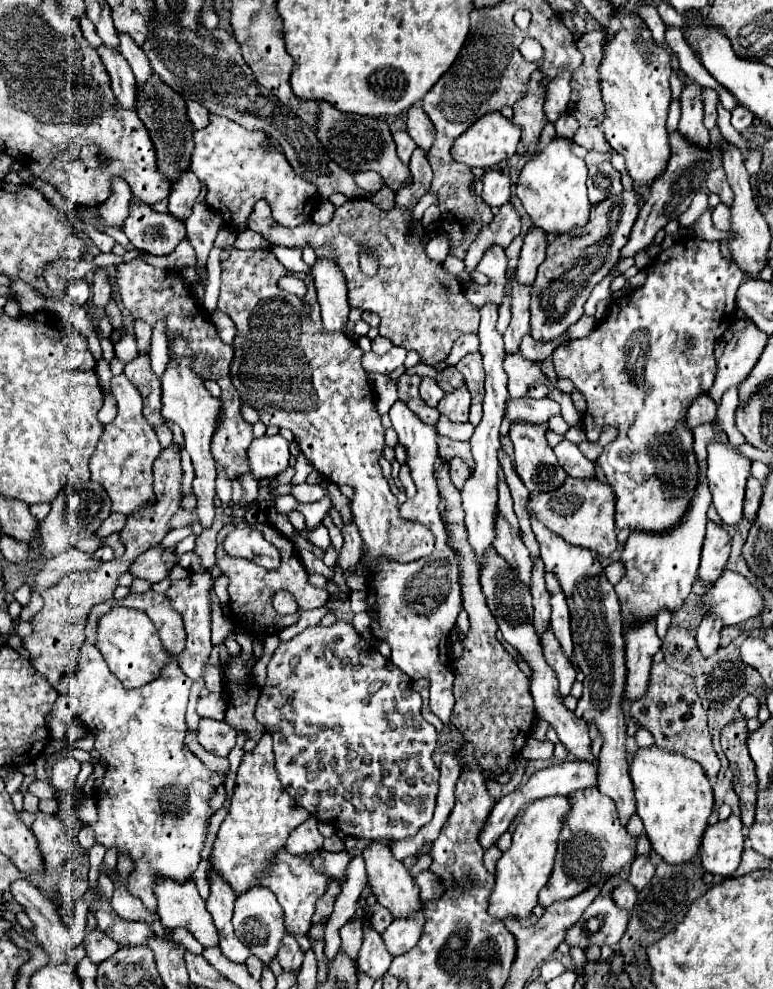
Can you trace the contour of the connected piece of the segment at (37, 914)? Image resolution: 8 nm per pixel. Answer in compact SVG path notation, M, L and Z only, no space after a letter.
M15 881L11 887L15 901L25 907L25 913L35 923L35 937L43 945L45 953L49 955L49 965L63 965L67 963L67 949L73 945L69 927L63 925L59 911L49 897L45 897L39 889L31 887L27 881Z

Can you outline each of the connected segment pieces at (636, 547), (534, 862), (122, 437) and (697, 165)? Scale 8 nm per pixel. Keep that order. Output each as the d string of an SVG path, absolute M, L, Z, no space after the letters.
M701 467L695 497L691 501L687 515L683 517L683 523L679 523L679 527L659 533L659 537L647 535L643 531L633 531L629 535L619 557L619 561L625 565L625 575L615 585L615 593L621 603L623 627L651 621L657 617L661 609L677 613L683 607L691 591L691 585L697 579L699 553L701 553L701 545L705 537L705 523L707 523L705 513L709 505L711 505L711 493L707 487L705 469Z
M545 797L541 801L533 801L527 805L521 821L517 823L513 831L511 847L501 855L495 867L495 885L489 893L489 907L487 913L499 921L505 921L507 917L525 919L531 915L533 907L539 903L537 893L547 883L555 851L557 851L557 837L559 827L563 825L563 815L567 815L567 797Z
M117 375L111 381L111 393L117 401L117 417L111 425L103 429L103 435L99 439L99 445L95 453L91 455L89 469L91 469L91 479L99 481L105 491L109 493L113 501L113 511L115 513L125 513L131 515L133 511L149 507L149 501L155 497L151 479L153 479L153 461L159 457L159 441L155 431L147 425L141 409L141 395L135 385L125 375Z
M675 131L675 135L669 137L669 147L671 147L671 155L669 155L667 167L651 183L649 197L645 199L645 205L639 211L639 217L637 217L637 221L633 225L633 231L629 235L627 245L621 249L619 261L621 259L627 259L627 257L635 257L649 243L653 243L655 235L671 219L677 219L681 213L685 213L687 207L691 205L697 189L701 189L701 183L707 179L707 173L711 171L711 153L709 151L695 151L695 147L687 147L687 143L683 143L683 139L679 139L679 131Z

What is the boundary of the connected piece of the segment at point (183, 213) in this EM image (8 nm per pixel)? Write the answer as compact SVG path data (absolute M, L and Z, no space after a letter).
M185 171L179 177L179 183L173 185L171 195L169 195L169 213L181 221L185 221L191 215L193 203L201 191L199 179L191 171Z

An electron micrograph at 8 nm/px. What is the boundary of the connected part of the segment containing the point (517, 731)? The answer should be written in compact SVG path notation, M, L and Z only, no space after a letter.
M437 459L435 479L439 485L439 495L443 499L443 521L447 529L447 545L453 549L459 561L459 585L463 609L469 613L469 633L463 637L463 653L457 661L453 661L455 683L455 707L451 713L451 725L463 733L463 737L475 743L475 757L487 771L499 771L499 763L507 763L511 755L517 755L525 741L529 739L531 725L537 717L533 697L529 693L529 679L515 665L513 657L503 649L503 645L495 639L497 623L483 599L479 587L479 565L475 561L475 551L467 541L465 527L465 511L461 507L459 489L449 479L449 461Z

